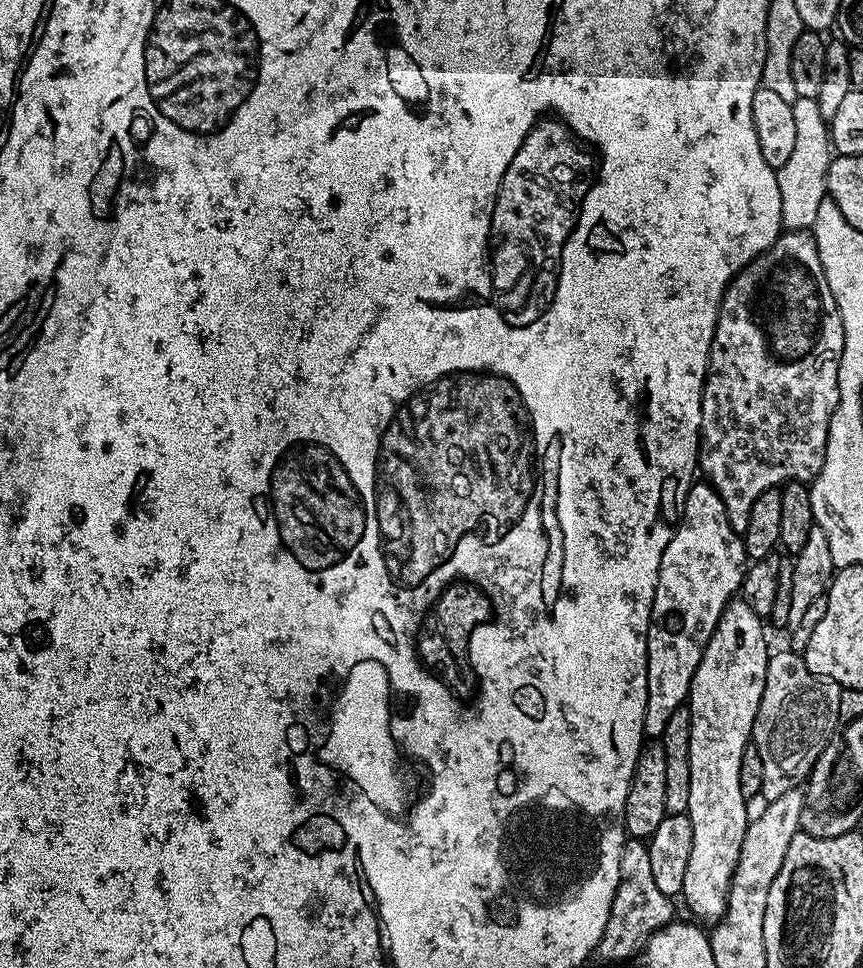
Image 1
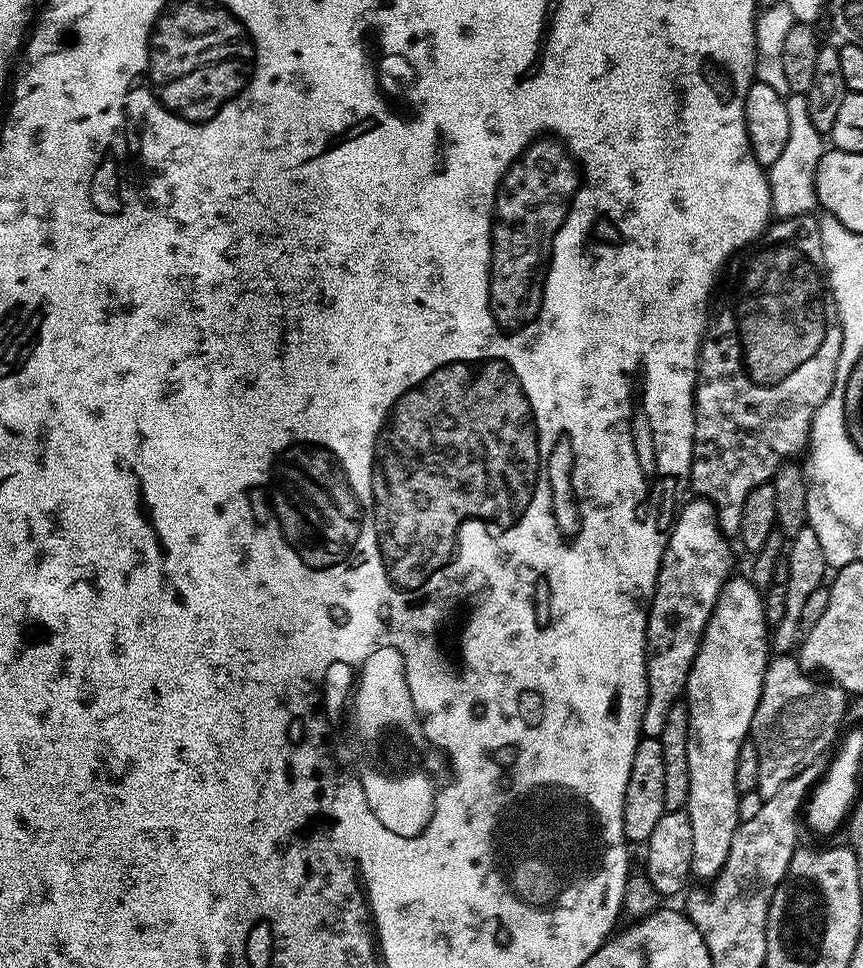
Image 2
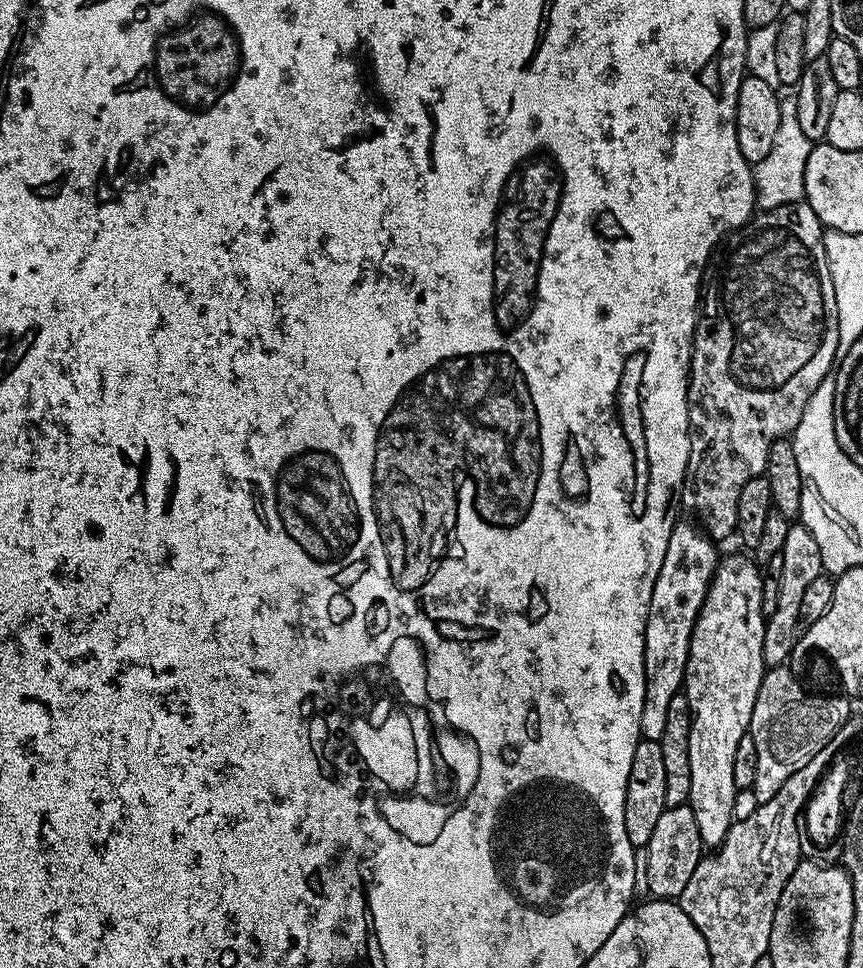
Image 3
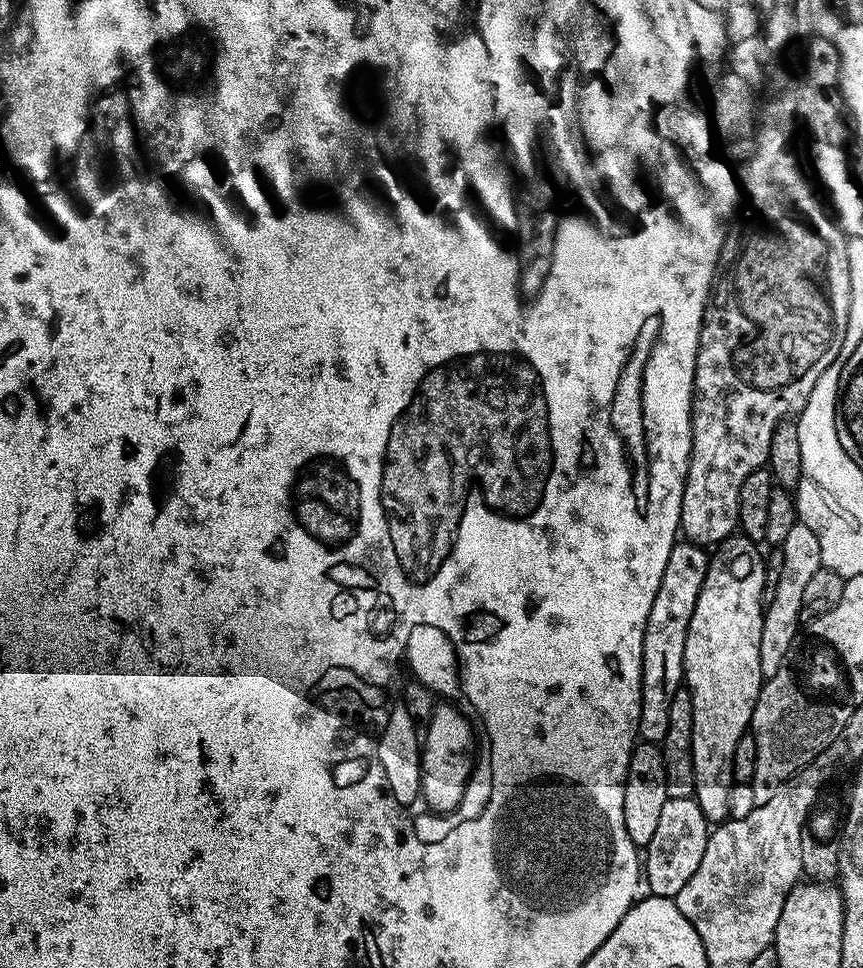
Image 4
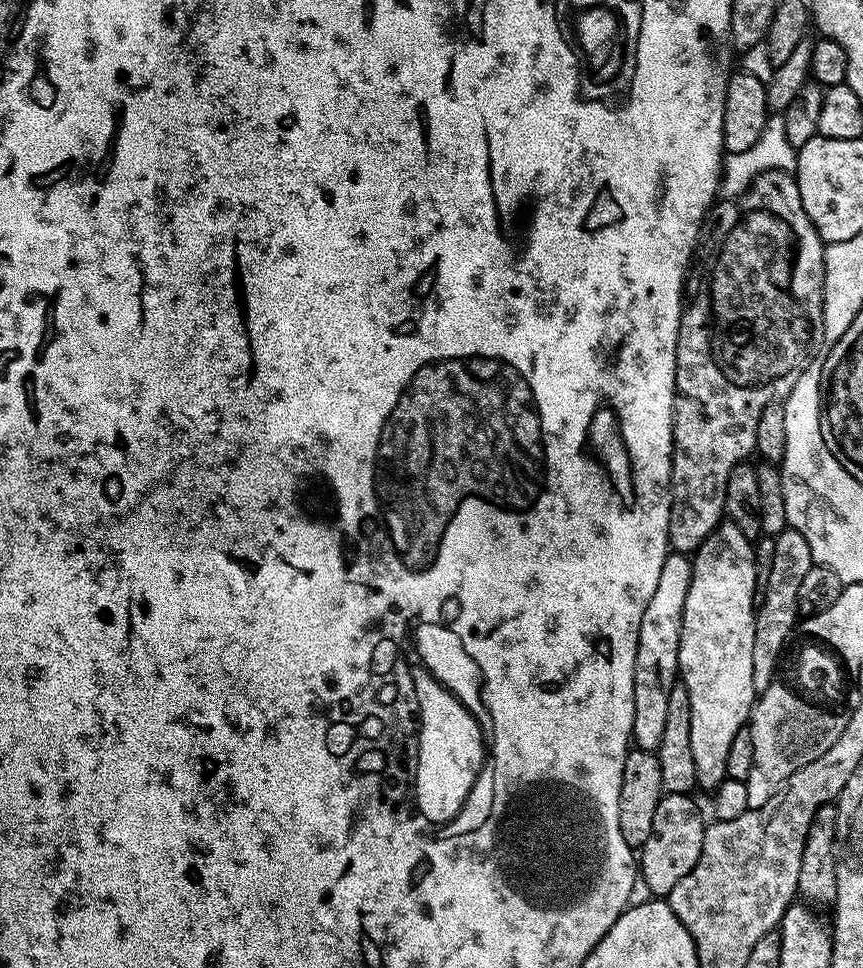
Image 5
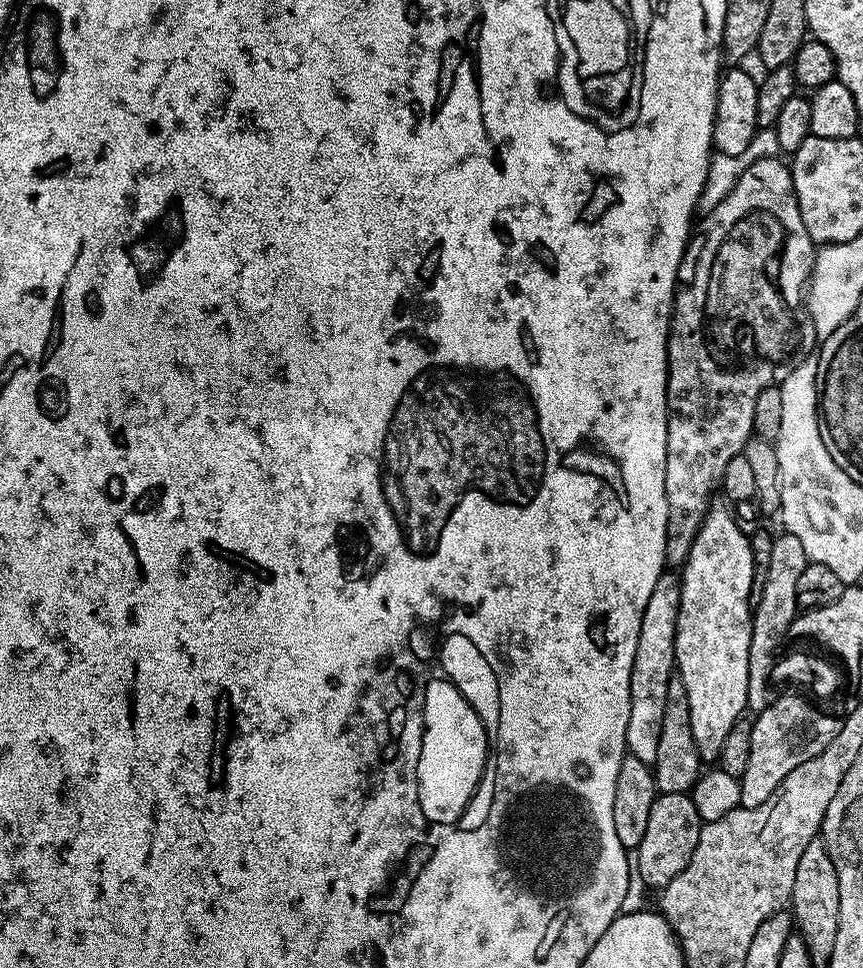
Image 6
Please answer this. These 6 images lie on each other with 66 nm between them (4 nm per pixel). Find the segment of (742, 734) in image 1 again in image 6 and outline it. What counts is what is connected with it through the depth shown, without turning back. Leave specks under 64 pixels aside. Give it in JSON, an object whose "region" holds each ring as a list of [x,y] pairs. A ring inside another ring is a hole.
{"region":[[[713,502],[709,504],[706,518],[694,538],[694,546],[690,546],[688,563],[683,565],[680,576],[680,605],[674,642],[675,671],[682,678],[682,686],[686,686],[686,698],[690,698],[690,727],[694,729],[694,742],[704,762],[719,761],[726,734],[730,734],[734,722],[741,719],[748,708],[753,610],[750,597],[754,592],[752,579],[758,576],[758,568],[756,572],[756,564],[752,561],[752,543],[749,536],[738,530],[731,507],[724,502]]]}

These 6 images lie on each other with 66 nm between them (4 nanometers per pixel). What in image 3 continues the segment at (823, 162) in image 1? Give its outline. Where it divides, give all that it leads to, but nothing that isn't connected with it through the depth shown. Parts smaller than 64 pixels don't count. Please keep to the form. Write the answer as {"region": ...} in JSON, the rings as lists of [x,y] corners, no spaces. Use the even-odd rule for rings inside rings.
{"region":[[[795,95],[780,97],[782,122],[778,126],[778,135],[774,138],[774,147],[762,162],[754,165],[756,182],[756,207],[760,210],[781,208],[787,204],[799,204],[804,200],[804,183],[806,182],[806,158],[810,158],[814,143],[806,138],[798,122],[798,102]]]}

